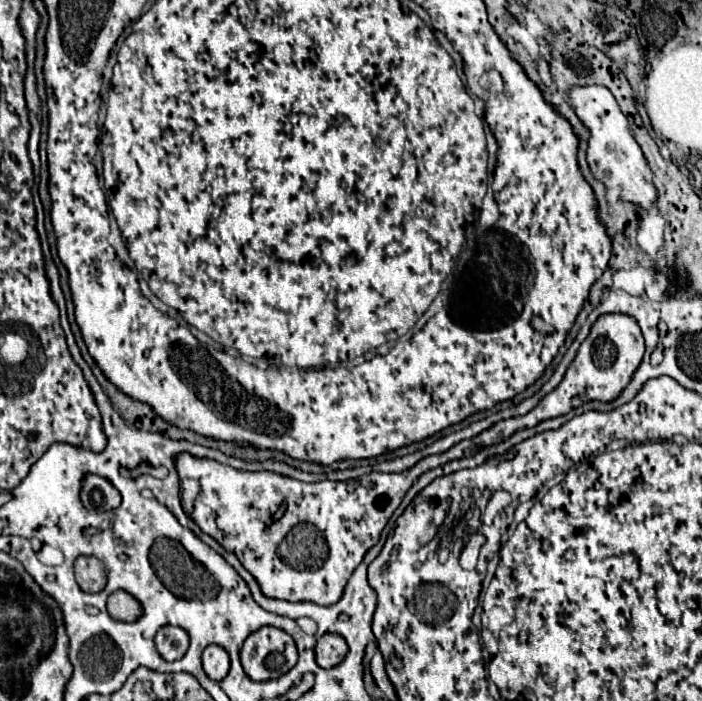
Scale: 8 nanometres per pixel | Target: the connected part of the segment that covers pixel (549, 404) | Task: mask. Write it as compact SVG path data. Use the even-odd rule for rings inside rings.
M602 315L596 321L596 325L592 327L588 339L580 345L580 351L578 351L576 359L572 361L572 365L568 367L558 389L554 393L550 393L548 397L544 397L532 413L496 423L492 429L502 429L502 431L494 433L492 443L500 443L500 437L502 437L502 441L506 441L516 431L530 429L532 425L536 425L544 419L566 415L574 407L580 407L588 401L602 401L602 403L614 401L626 389L626 385L632 381L636 369L642 363L642 357L644 357L644 339L642 339L638 323L626 315Z

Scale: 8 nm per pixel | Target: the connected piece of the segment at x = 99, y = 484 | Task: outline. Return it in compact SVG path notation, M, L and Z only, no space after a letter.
M98 475L84 477L80 499L82 499L84 507L92 513L106 513L120 505L120 493L114 489L114 485L110 481L106 481Z

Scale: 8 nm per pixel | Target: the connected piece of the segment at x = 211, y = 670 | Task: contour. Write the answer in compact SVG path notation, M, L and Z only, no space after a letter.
M208 645L202 653L202 663L204 663L206 675L214 681L222 681L228 675L230 657L220 645Z

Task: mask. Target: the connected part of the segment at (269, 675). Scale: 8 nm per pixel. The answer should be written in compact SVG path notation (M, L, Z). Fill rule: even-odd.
M262 627L248 635L240 651L244 673L252 681L268 681L288 673L298 659L294 639L276 627Z

